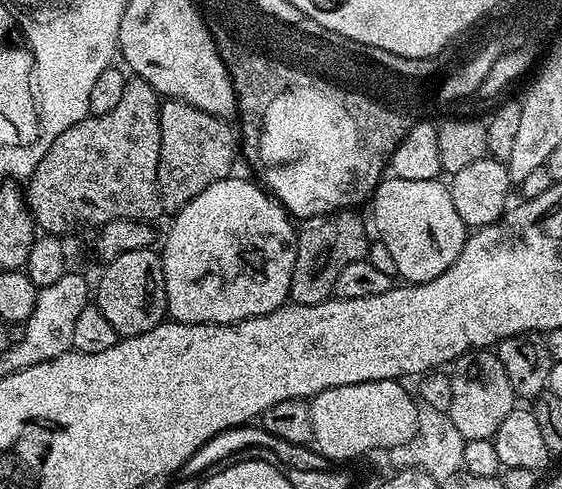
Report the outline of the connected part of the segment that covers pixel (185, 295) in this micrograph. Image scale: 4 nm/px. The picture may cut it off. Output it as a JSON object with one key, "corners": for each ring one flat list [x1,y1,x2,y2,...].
{"corners":[[238,176,217,180,217,184,209,184,201,196,193,196,174,215,175,223,161,249,167,313,174,321,227,326,230,322,273,312,288,301,297,230,291,227,292,219,287,211,270,193,262,185,251,182]]}

